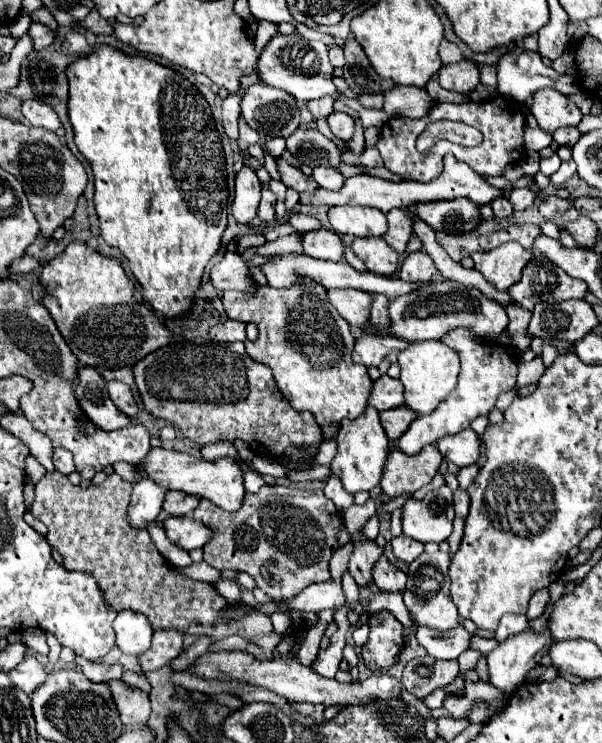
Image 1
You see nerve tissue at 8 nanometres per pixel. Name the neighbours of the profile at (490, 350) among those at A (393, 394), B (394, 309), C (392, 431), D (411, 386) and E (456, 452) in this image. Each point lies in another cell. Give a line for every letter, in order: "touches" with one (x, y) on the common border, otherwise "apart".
A: apart
B: touches (470, 330)
C: touches (406, 429)
D: touches (457, 378)
E: touches (451, 434)

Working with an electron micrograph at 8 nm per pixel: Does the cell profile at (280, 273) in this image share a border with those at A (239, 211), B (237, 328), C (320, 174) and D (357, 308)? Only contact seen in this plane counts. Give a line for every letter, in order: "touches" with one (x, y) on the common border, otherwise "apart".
A: apart
B: apart
C: apart
D: touches (349, 287)

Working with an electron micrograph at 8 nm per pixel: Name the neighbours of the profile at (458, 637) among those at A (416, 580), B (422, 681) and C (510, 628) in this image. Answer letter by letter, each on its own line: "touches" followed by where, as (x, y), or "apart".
A: touches (435, 627)
B: touches (441, 659)
C: apart

